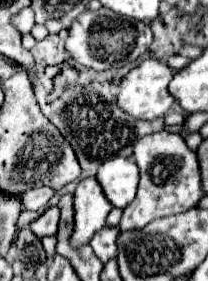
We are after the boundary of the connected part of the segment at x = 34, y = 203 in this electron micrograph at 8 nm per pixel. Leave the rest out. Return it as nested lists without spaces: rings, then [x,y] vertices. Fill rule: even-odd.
[[[37,187],[37,189],[33,189],[33,191],[27,191],[27,193],[23,195],[23,199],[21,199],[23,209],[25,209],[25,211],[39,211],[39,209],[43,209],[43,207],[49,203],[49,199],[51,199],[53,195],[55,195],[55,193],[51,191],[51,187]]]

